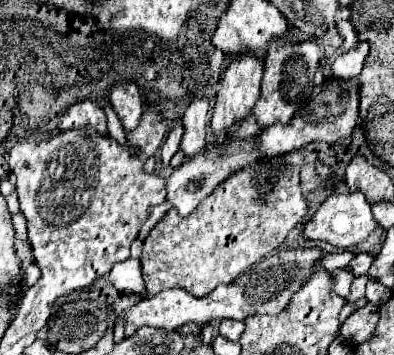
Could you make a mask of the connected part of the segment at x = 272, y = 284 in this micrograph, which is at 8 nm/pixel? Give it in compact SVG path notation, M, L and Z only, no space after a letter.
M285 249L281 253L275 253L261 263L257 263L251 271L243 273L235 283L219 285L215 291L211 291L205 297L195 297L185 289L173 287L159 295L153 295L149 299L143 299L139 305L125 309L123 321L135 323L135 327L163 327L163 329L179 329L187 323L205 325L215 319L237 319L243 321L251 315L275 315L287 307L287 301L291 301L291 295L299 291L303 285L303 279L311 275L311 271L317 267L317 261L321 259L321 249Z

